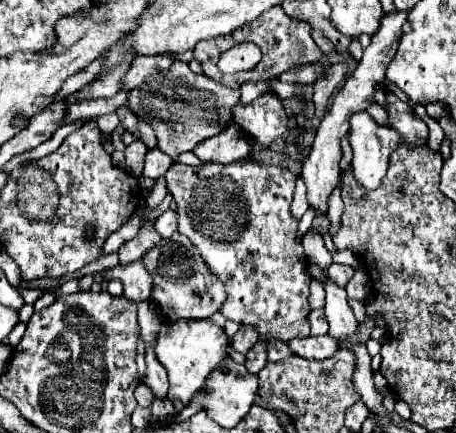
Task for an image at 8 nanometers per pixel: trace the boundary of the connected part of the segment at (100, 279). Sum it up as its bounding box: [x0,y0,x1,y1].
[93,261,151,303]

